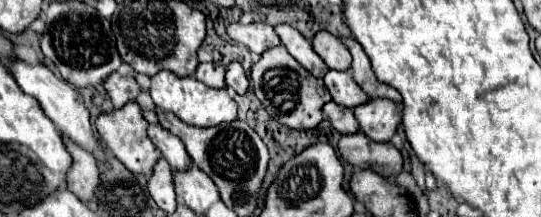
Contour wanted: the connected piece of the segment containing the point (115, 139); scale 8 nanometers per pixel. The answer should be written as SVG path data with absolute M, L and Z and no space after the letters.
M134 101L126 103L122 109L100 113L96 117L96 131L98 131L100 139L106 143L108 151L116 159L120 159L126 165L126 169L130 169L132 173L142 173L142 175L150 177L154 163L160 159L160 153L158 153L156 145L146 137L146 129L148 129L148 123L144 121L144 117L140 113L140 105Z

